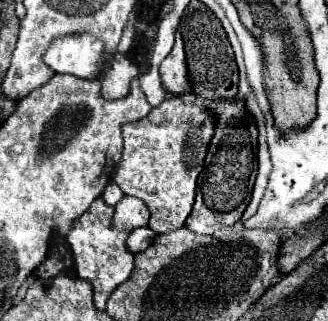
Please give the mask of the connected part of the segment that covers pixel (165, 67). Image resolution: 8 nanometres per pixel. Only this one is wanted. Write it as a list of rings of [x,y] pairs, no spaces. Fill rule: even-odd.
[[[176,36],[176,44],[172,48],[172,52],[162,60],[160,64],[160,78],[162,84],[166,88],[168,94],[172,96],[180,96],[184,92],[190,92],[190,84],[188,84],[188,74],[186,74],[186,64],[178,64],[184,62],[184,44],[182,44],[182,36]]]

